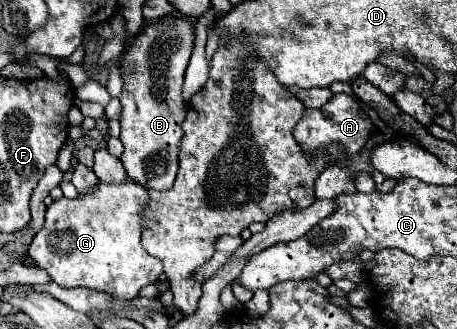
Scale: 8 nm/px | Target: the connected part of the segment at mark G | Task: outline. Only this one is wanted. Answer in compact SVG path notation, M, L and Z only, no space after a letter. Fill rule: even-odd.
M126 178L120 184L108 184L98 180L96 188L90 190L88 194L80 194L76 198L60 198L54 200L52 206L46 210L46 222L44 228L34 236L28 256L44 268L52 280L64 288L74 288L74 286L84 286L92 290L106 292L118 300L134 300L138 298L138 292L156 282L158 276L162 274L162 262L154 256L150 256L142 248L142 212L146 210L150 196L148 190L134 184L130 178Z

